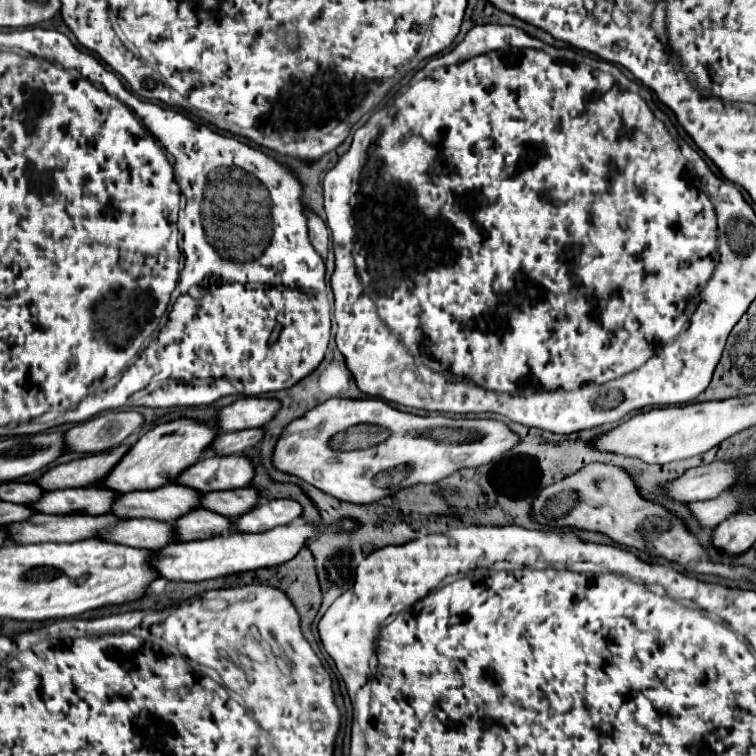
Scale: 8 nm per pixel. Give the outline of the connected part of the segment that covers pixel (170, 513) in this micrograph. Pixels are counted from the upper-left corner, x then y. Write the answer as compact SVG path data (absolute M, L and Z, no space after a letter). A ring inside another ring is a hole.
M166 484L156 490L136 490L114 498L112 510L120 520L132 518L152 518L162 522L178 520L186 512L198 508L202 494L192 488L182 488L178 484Z

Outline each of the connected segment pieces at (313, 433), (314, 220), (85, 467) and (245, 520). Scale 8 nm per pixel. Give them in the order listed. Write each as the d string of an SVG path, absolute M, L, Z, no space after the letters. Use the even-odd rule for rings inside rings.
M330 398L318 404L314 410L306 412L304 416L292 420L284 428L282 436L274 446L272 466L280 472L292 474L316 486L318 490L342 502L370 504L392 494L390 488L376 488L372 482L372 478L382 470L390 470L400 464L406 464L410 468L406 486L422 484L422 482L432 484L458 468L472 468L478 464L486 464L494 456L506 452L506 448L514 448L514 444L518 444L518 436L502 422L480 420L480 418L448 418L442 414L418 416L418 414L396 410L390 404L374 398L368 400ZM360 422L382 426L390 432L390 436L382 444L364 450L338 452L328 446L330 438L336 432L346 430Z
M308 210L308 230L310 230L310 242L312 242L312 246L326 260L326 256L328 256L328 244L330 244L328 228L326 228L326 224L312 210Z
M118 446L118 448L110 448L106 452L84 456L66 464L58 464L34 482L44 492L64 490L64 488L86 488L90 484L94 486L114 468L114 464L118 464L118 460L124 456L126 450L128 446Z
M266 500L246 512L244 516L238 516L234 520L234 532L246 532L246 534L256 534L256 532L266 532L276 526L290 524L298 520L302 514L302 508L294 500Z

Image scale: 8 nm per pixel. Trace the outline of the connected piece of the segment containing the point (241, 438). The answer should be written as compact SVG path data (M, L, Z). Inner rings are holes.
M260 428L218 434L216 440L210 444L208 454L242 454L244 450L250 450L256 442L260 442L260 438L262 438Z

